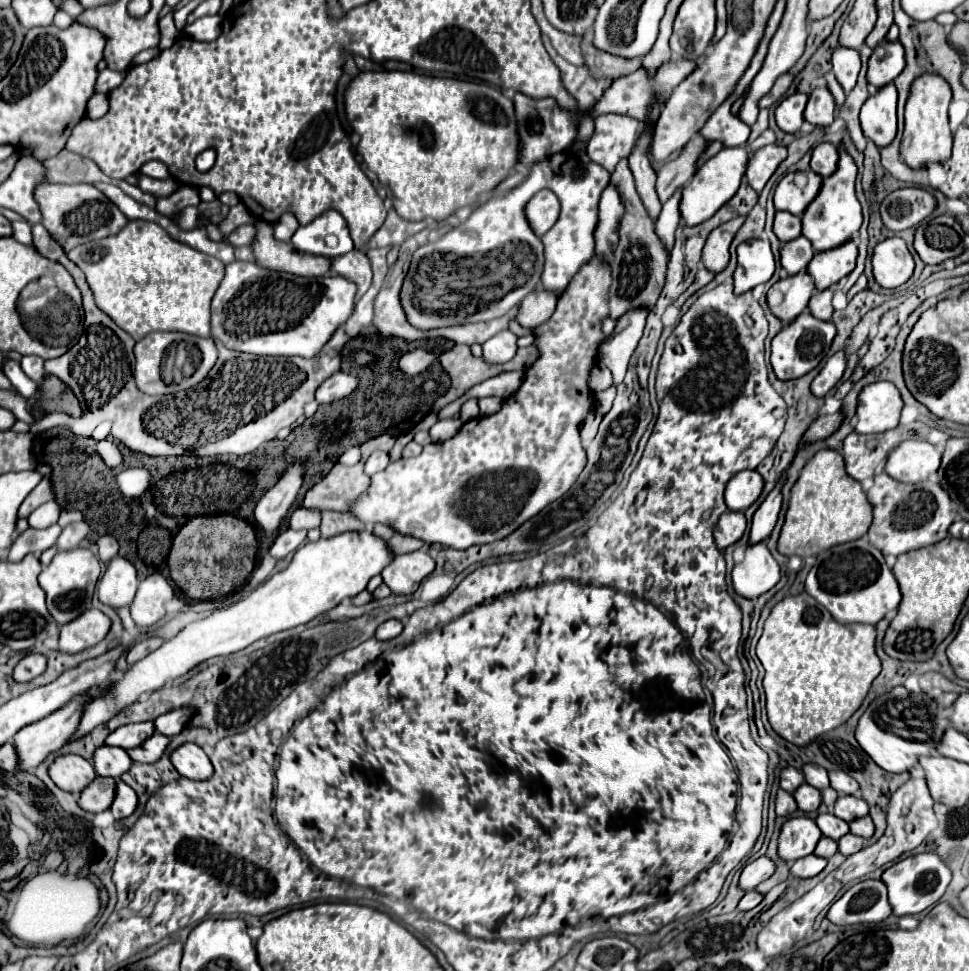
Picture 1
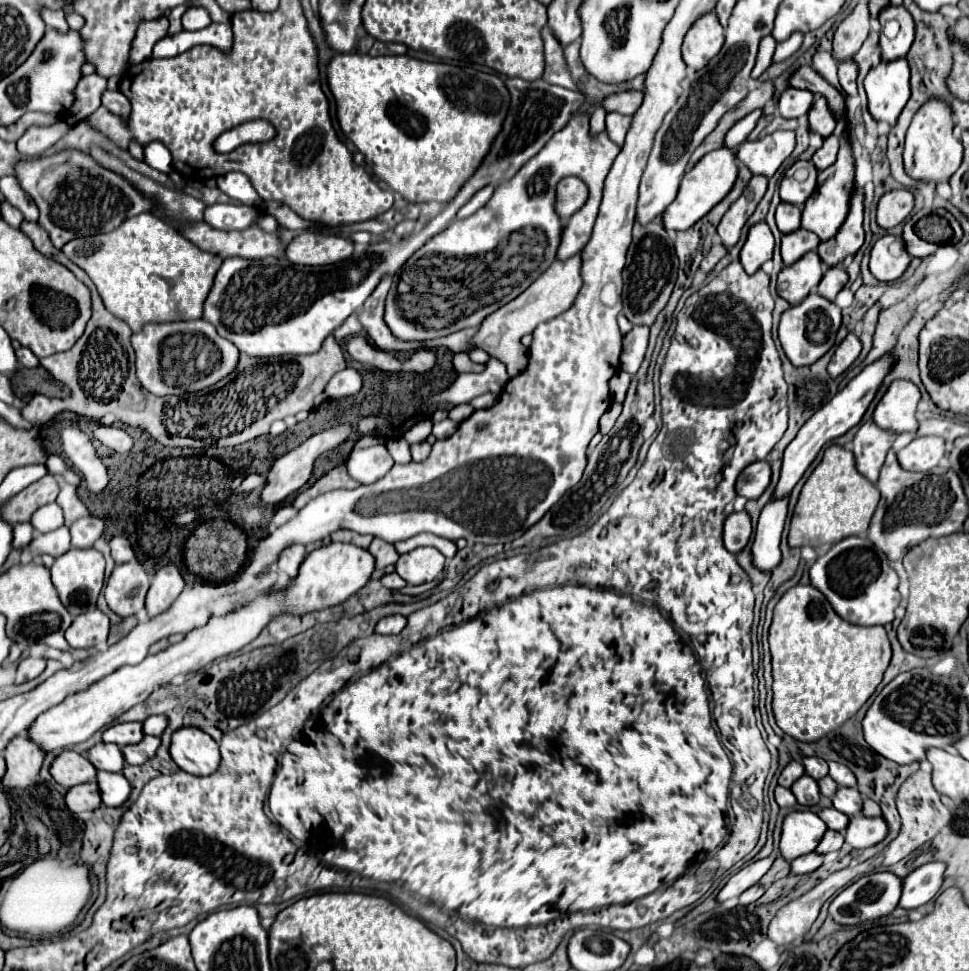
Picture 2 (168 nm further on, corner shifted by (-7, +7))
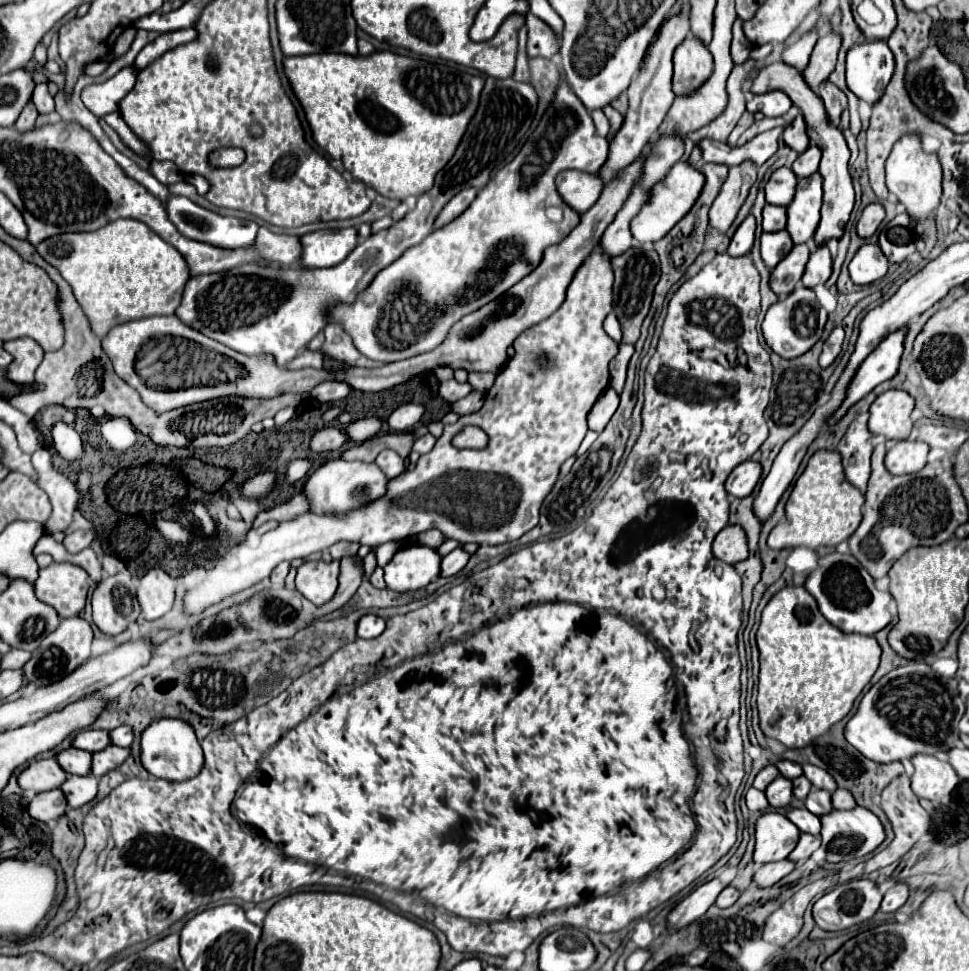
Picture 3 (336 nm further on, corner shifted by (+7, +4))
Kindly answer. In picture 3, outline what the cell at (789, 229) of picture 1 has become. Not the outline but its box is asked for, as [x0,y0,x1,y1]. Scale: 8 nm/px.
[763,205,785,231]

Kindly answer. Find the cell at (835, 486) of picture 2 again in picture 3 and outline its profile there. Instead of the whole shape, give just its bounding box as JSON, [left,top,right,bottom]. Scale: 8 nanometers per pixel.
[767,451,863,549]

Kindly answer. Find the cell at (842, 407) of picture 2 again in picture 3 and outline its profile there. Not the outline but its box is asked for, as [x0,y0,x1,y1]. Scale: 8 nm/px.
[833,325,907,421]

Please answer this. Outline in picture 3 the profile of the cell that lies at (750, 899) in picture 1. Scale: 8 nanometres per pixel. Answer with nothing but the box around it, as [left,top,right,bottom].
[715,887,739,907]

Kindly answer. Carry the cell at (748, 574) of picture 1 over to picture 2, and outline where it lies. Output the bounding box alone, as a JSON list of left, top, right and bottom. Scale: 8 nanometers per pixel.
[751,498,787,572]

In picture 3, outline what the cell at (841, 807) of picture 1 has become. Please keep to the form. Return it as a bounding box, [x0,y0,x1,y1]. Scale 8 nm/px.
[805,789,833,815]

